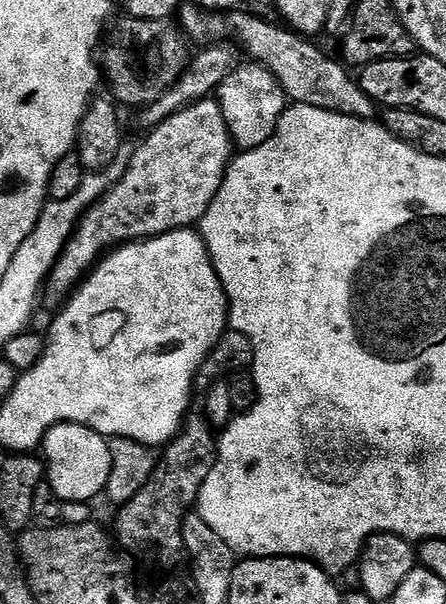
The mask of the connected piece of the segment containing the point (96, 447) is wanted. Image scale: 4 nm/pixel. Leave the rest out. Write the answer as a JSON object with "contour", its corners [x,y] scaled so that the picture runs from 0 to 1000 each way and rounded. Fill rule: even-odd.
{"contour":[[[132,699],[103,715],[92,743],[99,750],[99,785],[110,805],[141,831],[202,831],[217,818],[226,820],[242,801],[242,781],[251,781],[251,755],[244,730],[213,712],[200,712],[168,699]]]}

